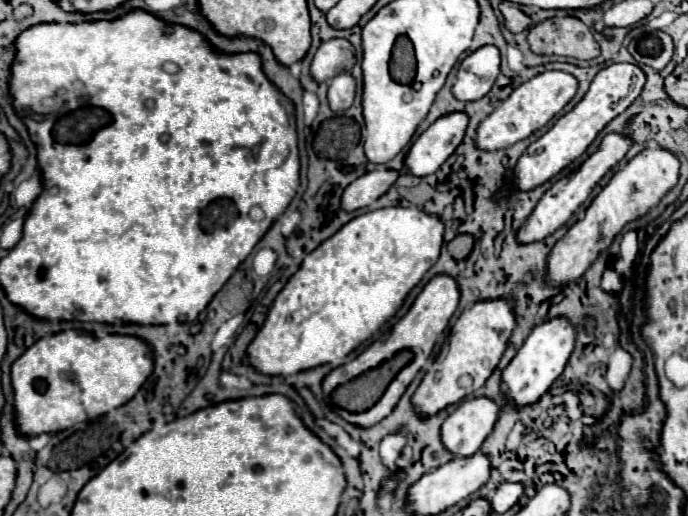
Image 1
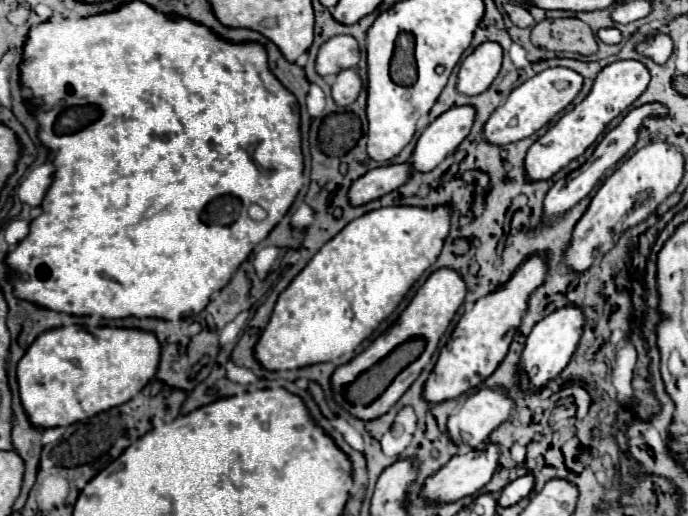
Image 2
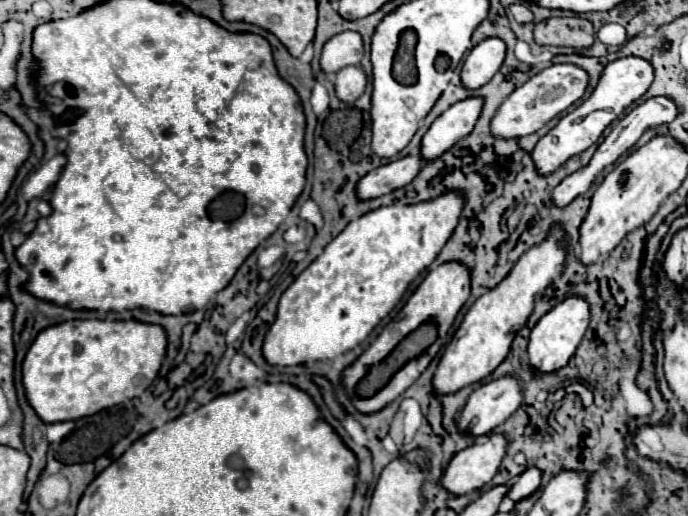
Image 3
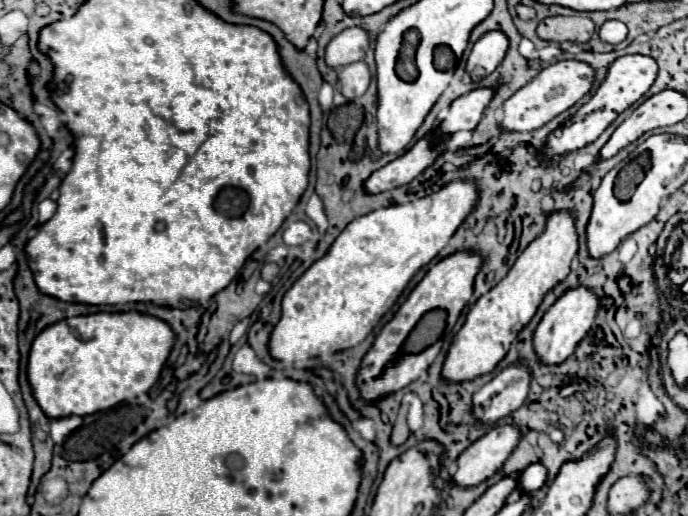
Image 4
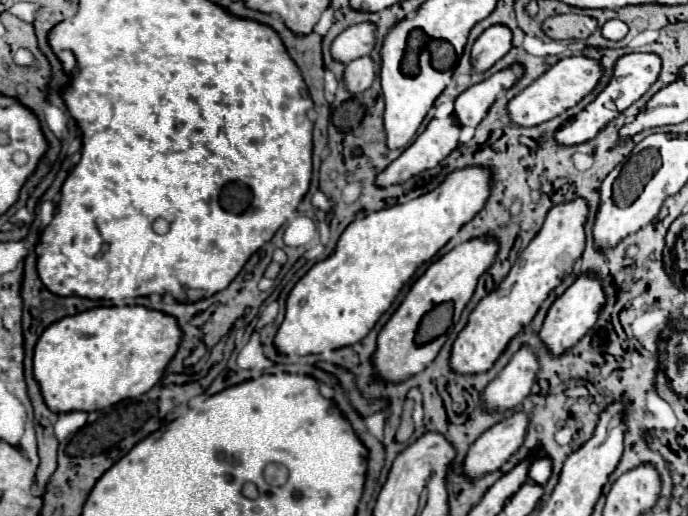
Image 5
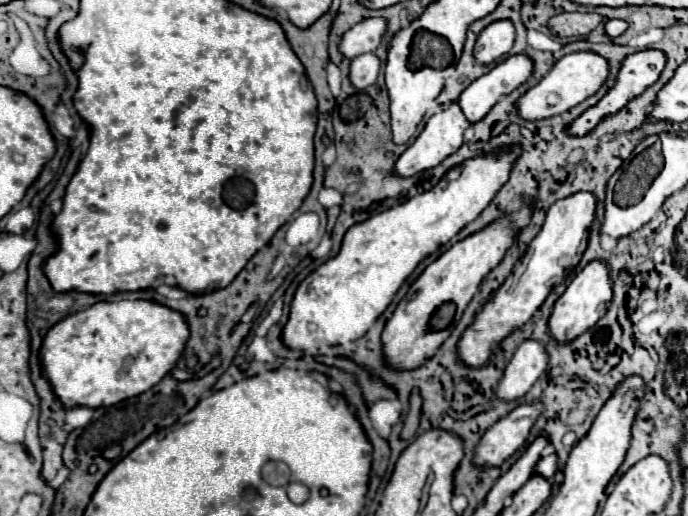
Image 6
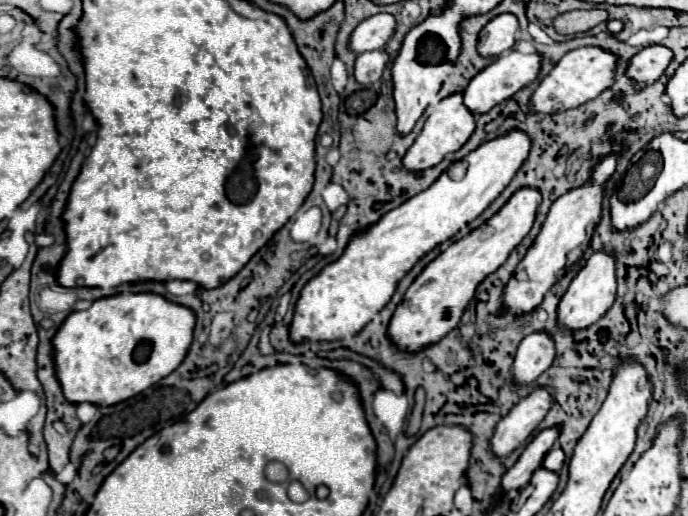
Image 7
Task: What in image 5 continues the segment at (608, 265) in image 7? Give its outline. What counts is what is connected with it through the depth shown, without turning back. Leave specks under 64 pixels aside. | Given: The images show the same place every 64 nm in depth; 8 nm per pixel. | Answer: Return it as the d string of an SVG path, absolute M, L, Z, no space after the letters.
M586 272L580 274L574 284L556 298L556 302L550 306L544 326L540 330L540 336L544 340L544 344L550 348L550 352L562 354L568 348L572 348L572 344L576 344L598 320L602 308L606 304L606 292L604 292L604 284L600 280L600 276L596 272Z

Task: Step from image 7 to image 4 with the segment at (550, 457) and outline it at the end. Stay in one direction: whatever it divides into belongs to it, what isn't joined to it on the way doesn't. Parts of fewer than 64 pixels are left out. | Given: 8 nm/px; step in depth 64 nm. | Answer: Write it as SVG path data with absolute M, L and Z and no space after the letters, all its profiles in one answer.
M540 462L530 464L530 466L520 474L520 484L518 484L518 488L524 490L524 492L534 492L534 490L538 490L538 488L544 486L546 476L548 476L548 470L544 468L544 464L540 464Z

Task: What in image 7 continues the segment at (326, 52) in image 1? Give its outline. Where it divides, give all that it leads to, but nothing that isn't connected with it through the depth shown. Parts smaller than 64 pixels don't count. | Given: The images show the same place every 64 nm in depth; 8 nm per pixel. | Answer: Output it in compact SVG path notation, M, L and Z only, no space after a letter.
M376 14L356 26L350 36L350 48L360 54L366 50L380 50L388 44L396 30L396 18L392 14Z

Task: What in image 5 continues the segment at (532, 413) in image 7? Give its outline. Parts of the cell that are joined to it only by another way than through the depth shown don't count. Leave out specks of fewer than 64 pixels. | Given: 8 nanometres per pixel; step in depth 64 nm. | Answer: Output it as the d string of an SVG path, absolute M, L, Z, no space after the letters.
M514 412L510 418L488 428L468 450L464 474L468 478L476 478L498 470L522 446L528 422L530 416L526 412Z

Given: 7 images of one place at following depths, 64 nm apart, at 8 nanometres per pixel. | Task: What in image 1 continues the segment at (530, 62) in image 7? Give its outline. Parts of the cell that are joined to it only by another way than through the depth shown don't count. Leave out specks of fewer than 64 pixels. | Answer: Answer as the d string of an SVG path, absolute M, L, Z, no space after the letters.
M452 112L430 124L430 128L416 138L406 156L406 166L410 168L410 172L414 176L434 174L446 162L446 158L458 148L466 134L466 128L466 112Z

